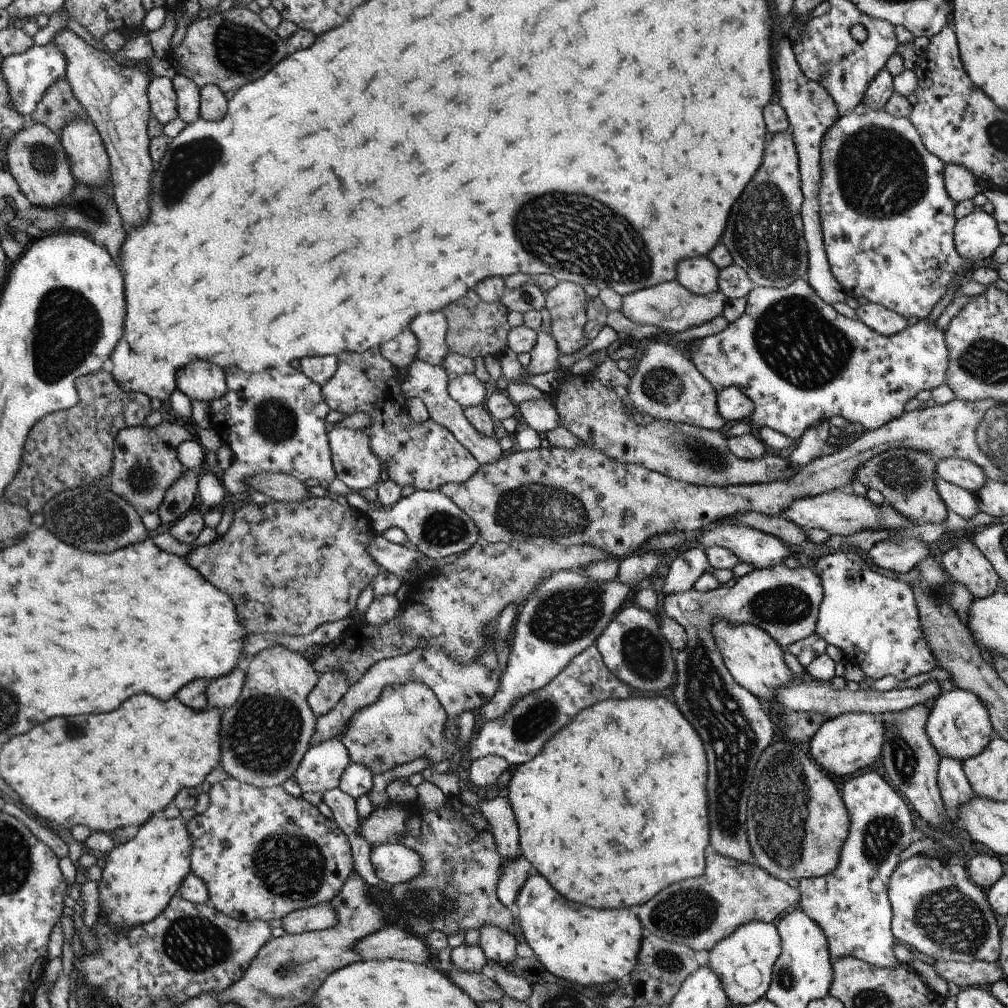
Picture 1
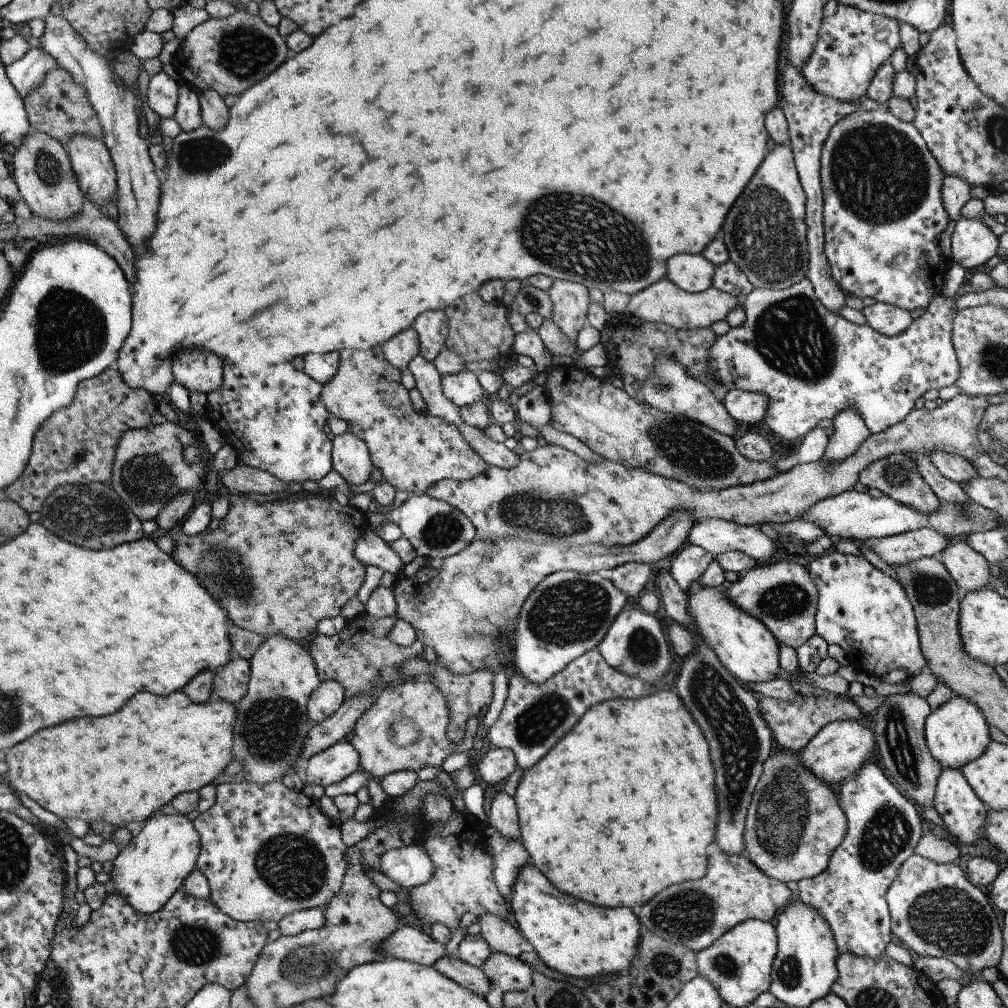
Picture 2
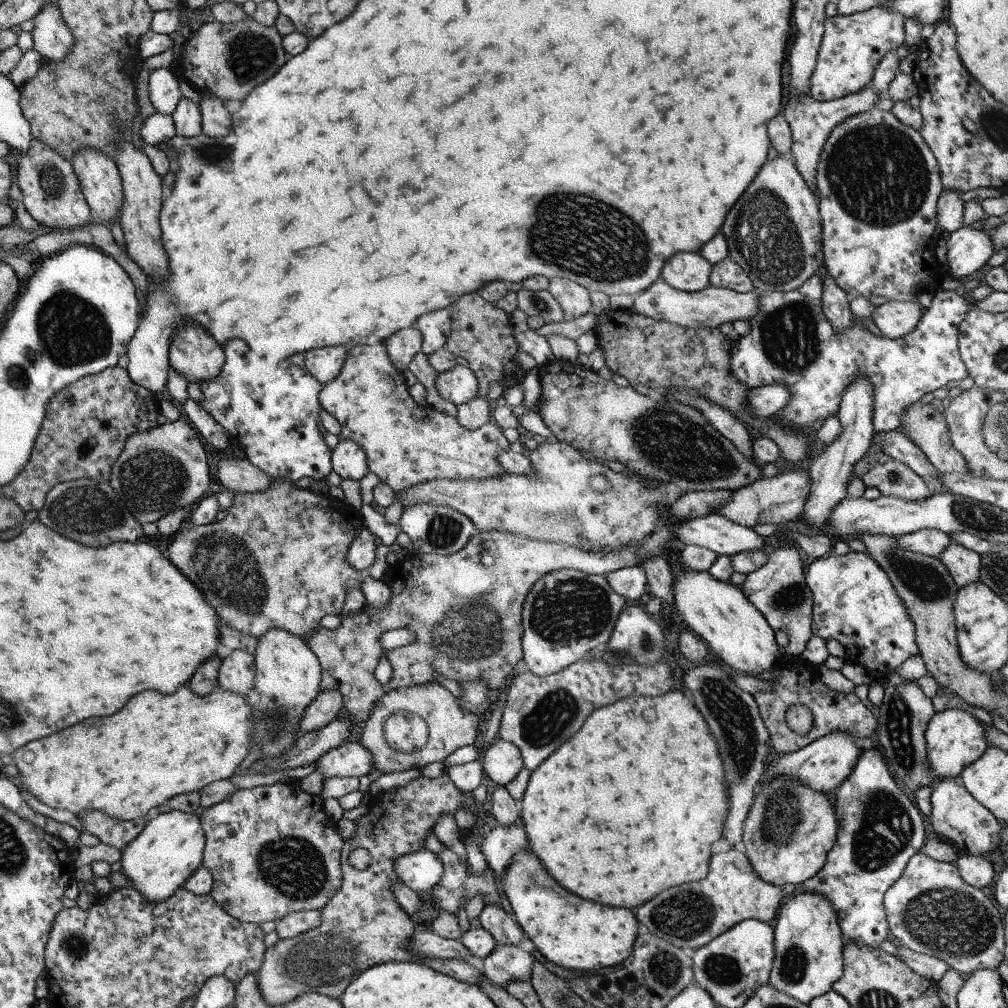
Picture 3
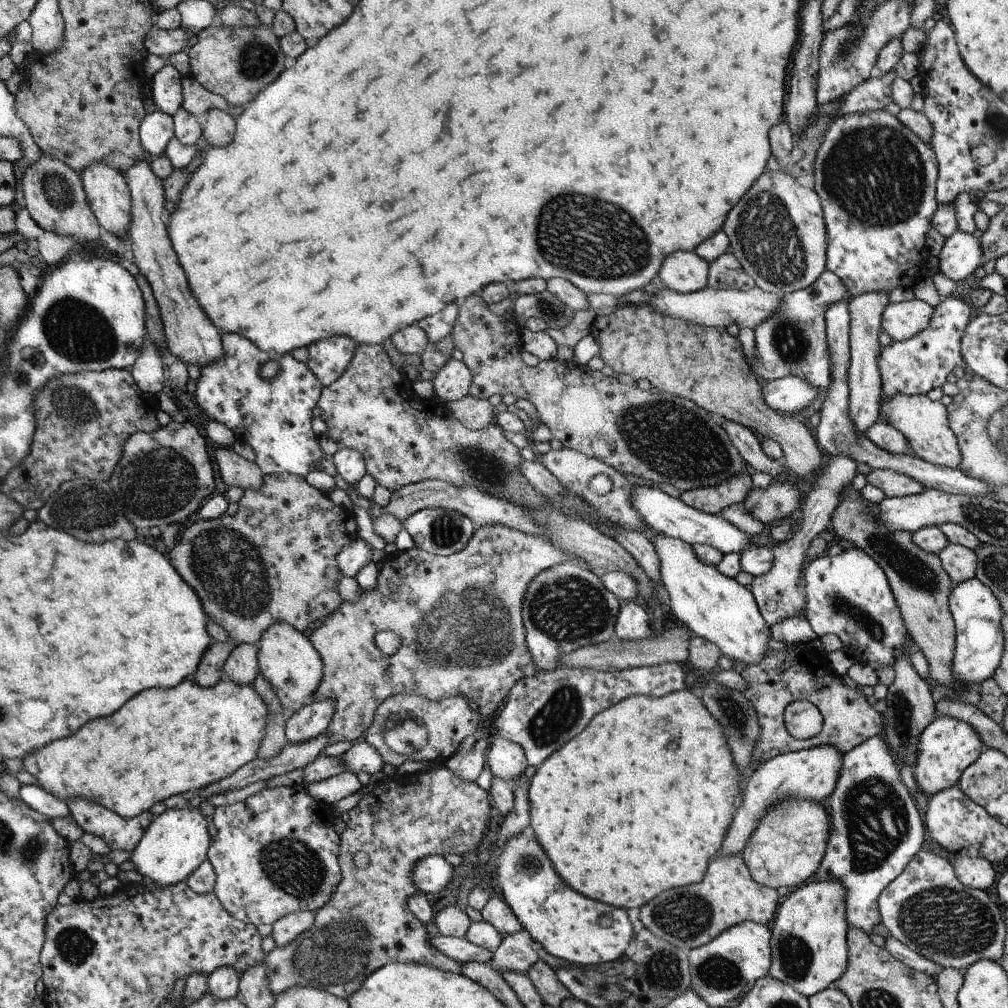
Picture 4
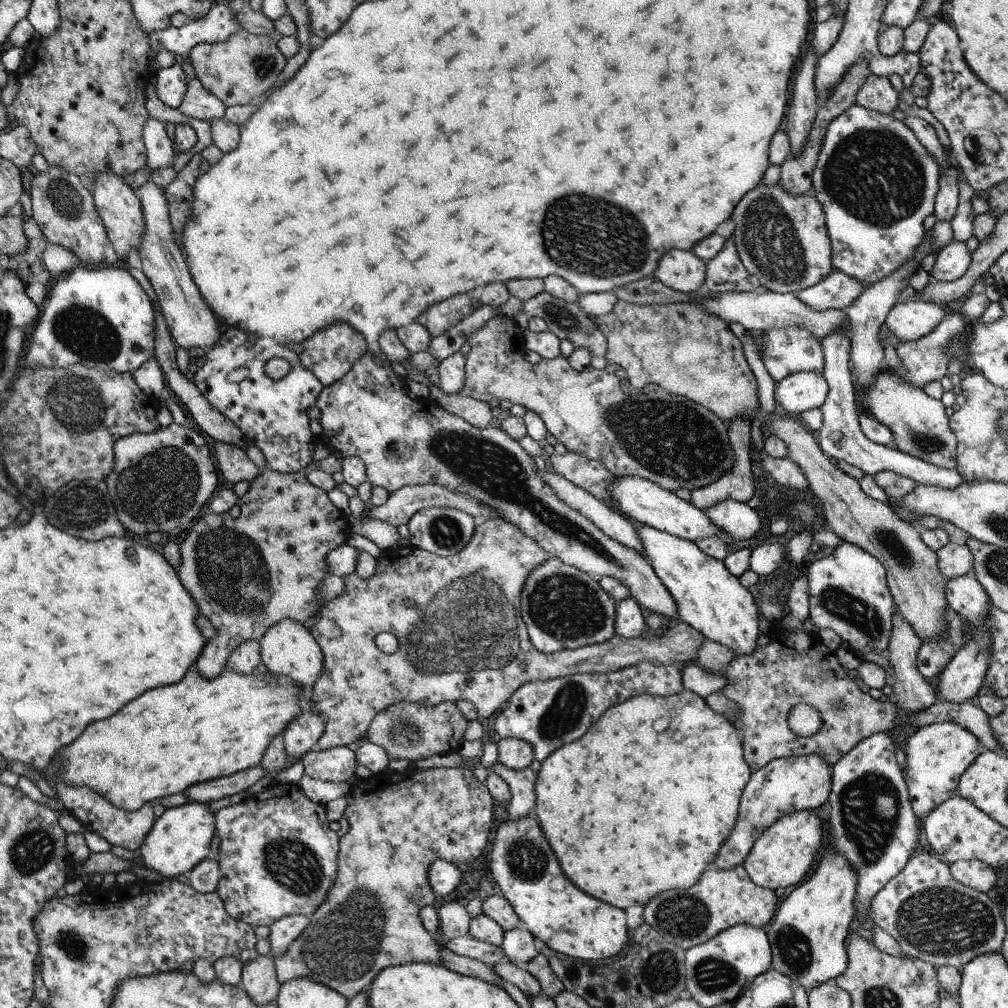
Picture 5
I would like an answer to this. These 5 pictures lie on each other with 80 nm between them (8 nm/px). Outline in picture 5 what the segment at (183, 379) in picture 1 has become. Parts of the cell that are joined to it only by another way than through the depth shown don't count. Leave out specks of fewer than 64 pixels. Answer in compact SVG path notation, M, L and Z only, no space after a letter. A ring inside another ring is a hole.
M138 173L138 182L134 185L135 192L141 199L141 205L145 213L145 239L139 244L138 256L142 263L142 270L153 286L162 314L171 337L176 340L179 347L203 348L208 351L214 343L220 339L220 332L210 308L204 304L204 298L200 296L188 266L184 262L184 251L176 240L176 230L169 216L169 204L167 203L164 189L150 180L146 173Z

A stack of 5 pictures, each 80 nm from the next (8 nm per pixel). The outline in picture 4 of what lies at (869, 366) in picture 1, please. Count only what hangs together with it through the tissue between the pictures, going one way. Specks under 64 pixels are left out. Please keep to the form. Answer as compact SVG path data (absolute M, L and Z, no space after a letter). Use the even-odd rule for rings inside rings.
M828 270L809 287L784 296L779 309L754 329L757 360L747 360L747 363L758 381L768 382L788 375L810 381L819 390L819 395L798 415L805 421L812 413L819 413L830 384L831 362L825 333L825 312L835 303L850 302L852 298L841 277ZM955 292L941 299L934 309L930 324L922 332L908 340L895 341L889 347L881 346L879 369L882 395L926 395L933 388L942 387L948 373L956 366L966 369L961 355L961 338L973 315L974 310L965 293Z

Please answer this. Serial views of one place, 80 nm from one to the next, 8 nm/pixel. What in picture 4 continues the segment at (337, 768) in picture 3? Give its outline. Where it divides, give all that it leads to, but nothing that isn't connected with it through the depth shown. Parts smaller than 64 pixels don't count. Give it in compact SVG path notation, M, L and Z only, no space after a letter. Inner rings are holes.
M364 739L354 742L354 746L342 754L341 761L346 765L346 771L357 775L359 772L368 772L375 778L380 778L385 762L378 749L368 744Z

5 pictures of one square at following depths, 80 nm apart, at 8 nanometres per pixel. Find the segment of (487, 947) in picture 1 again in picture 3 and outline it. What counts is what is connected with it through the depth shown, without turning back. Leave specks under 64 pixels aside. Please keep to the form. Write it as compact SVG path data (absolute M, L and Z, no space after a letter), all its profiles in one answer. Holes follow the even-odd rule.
M488 903L481 911L481 925L492 934L498 945L518 945L523 941L525 932L512 920L501 905Z

